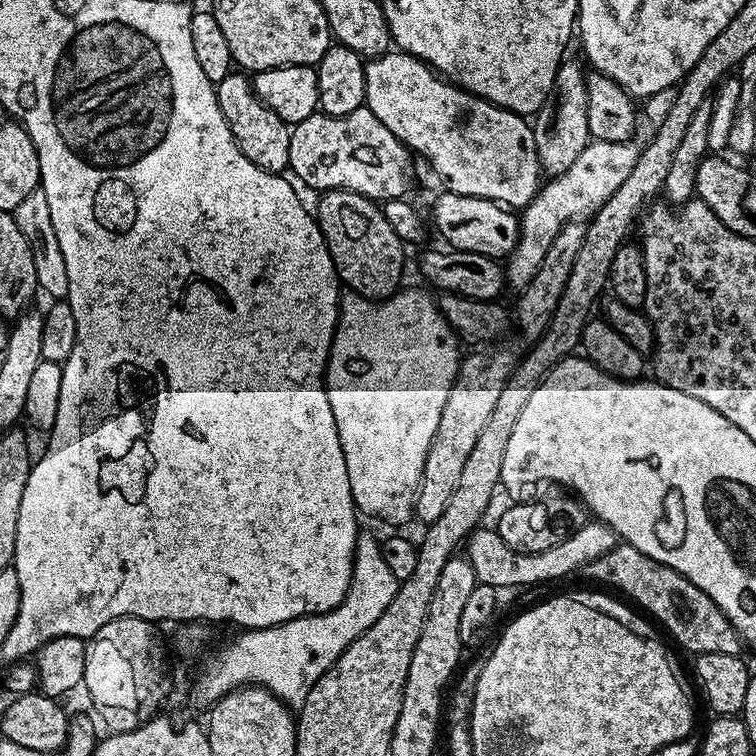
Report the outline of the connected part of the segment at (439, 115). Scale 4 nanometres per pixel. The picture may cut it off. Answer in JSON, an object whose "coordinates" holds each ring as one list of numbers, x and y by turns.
{"coordinates":[[389,50,389,52,381,56,373,56,365,63,364,69,366,70,366,94,364,95,366,107,372,111,374,118,378,118,378,122,382,122,382,126,386,126,386,130,390,130,390,134,397,136,417,157,425,156,428,159,429,166,440,175,440,180,444,183,443,187,447,191,462,194,463,196,495,200,512,210,523,210,535,198,536,193,542,187,542,169,538,158,538,150,534,146,532,126,525,117,505,108,500,108,498,105,490,103,489,100,483,100,480,96,474,95,473,92,468,92,464,88,445,80,431,66,408,52]]}

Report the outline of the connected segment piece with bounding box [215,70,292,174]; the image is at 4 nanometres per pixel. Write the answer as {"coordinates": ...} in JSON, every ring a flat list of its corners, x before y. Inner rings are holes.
{"coordinates":[[233,70,229,72,222,82,215,85,218,110,222,110,222,118,226,118,226,126,230,126,230,134,238,142,242,154,267,172,284,174,289,171,290,162,290,125,285,120,278,118,270,106,266,106,258,98,258,94,252,89,252,81,243,71]]}

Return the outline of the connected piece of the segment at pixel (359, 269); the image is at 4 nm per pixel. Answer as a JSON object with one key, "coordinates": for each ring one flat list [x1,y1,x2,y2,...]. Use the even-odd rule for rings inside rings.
{"coordinates":[[334,188,323,193,324,201,318,211,318,223,324,241,332,255,336,267,336,275,345,289,362,294,366,300,382,301,393,296,401,287,400,279,404,276,404,251,406,245,403,240,394,234,390,222,386,222,383,207,377,201,366,198,348,188]]}

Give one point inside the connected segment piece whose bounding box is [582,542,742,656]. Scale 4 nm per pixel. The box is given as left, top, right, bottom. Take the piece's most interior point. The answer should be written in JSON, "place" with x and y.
{"place":[689,616]}

